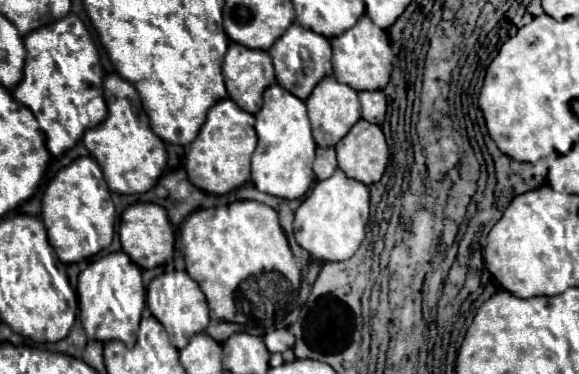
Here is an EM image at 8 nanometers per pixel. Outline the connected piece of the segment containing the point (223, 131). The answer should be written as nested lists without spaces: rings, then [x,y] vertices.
[[[231,98],[219,100],[207,114],[197,138],[187,148],[185,170],[197,188],[209,194],[227,194],[237,190],[251,178],[251,154],[257,146],[255,116],[241,110]]]

